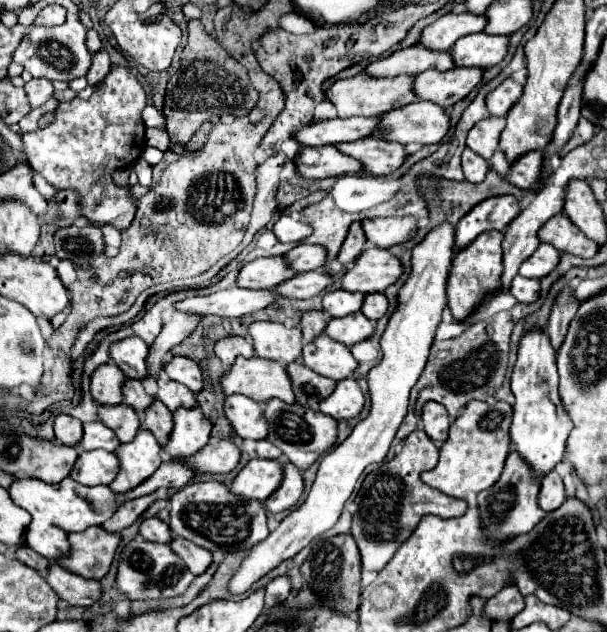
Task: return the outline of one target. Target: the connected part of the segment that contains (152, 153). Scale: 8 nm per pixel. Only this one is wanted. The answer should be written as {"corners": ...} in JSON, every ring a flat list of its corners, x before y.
{"corners":[[147,146,142,153,141,158,149,165,154,166,162,160,163,155,164,153,159,149]]}

